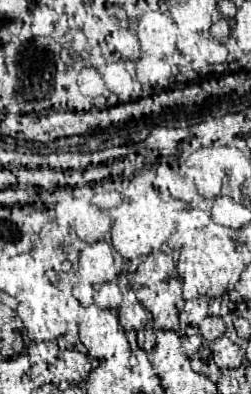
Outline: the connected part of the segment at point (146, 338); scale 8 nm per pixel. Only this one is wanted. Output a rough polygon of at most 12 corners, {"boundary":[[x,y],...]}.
{"boundary":[[153,329],[137,332],[138,345],[150,351],[156,344]]}

